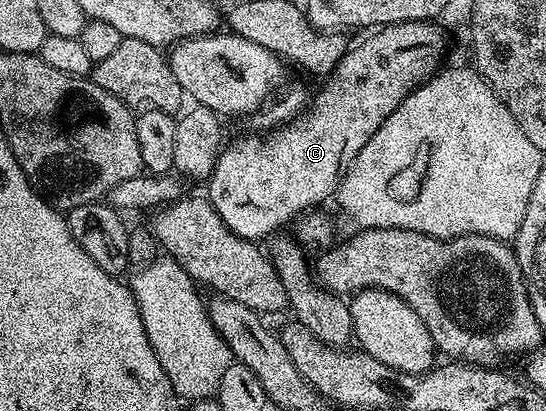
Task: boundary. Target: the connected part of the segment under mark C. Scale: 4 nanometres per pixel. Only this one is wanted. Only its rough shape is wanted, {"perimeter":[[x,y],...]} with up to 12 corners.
{"perimeter":[[434,21],[351,46],[297,119],[238,139],[210,204],[265,240],[333,196],[443,66]]}

